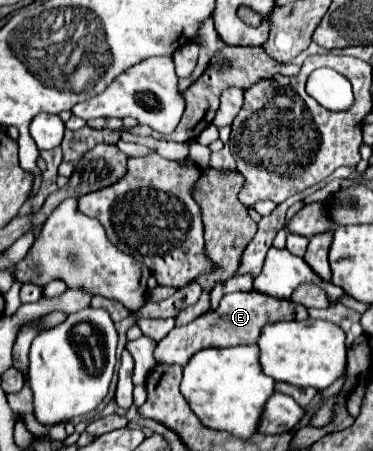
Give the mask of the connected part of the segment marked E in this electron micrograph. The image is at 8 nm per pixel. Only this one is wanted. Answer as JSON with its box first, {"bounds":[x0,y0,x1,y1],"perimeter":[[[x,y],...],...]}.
{"bounds":[154,290,308,366],"perimeter":[[[250,290],[250,292],[234,292],[222,296],[216,310],[208,310],[196,320],[192,320],[186,326],[176,326],[168,332],[166,338],[162,338],[154,350],[156,362],[166,364],[180,364],[186,366],[192,354],[204,350],[204,348],[228,348],[228,346],[240,346],[240,344],[258,344],[260,330],[266,324],[278,322],[278,320],[306,320],[308,308],[302,304],[296,304],[292,300],[280,300],[272,298],[268,294]]]}

